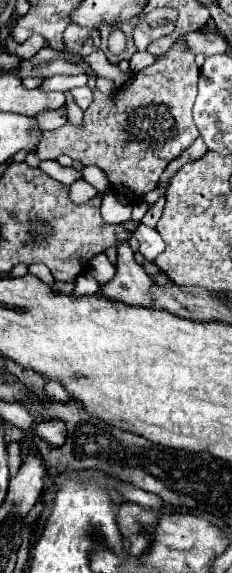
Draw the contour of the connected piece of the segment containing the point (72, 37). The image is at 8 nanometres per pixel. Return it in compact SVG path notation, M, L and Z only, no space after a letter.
M69 25L63 33L63 41L65 45L69 47L69 51L73 53L79 53L79 55L91 55L95 51L101 49L101 39L99 39L99 31L95 31L95 37L91 45L83 45L83 39L87 39L87 31L83 31L83 27L75 27L75 25Z

